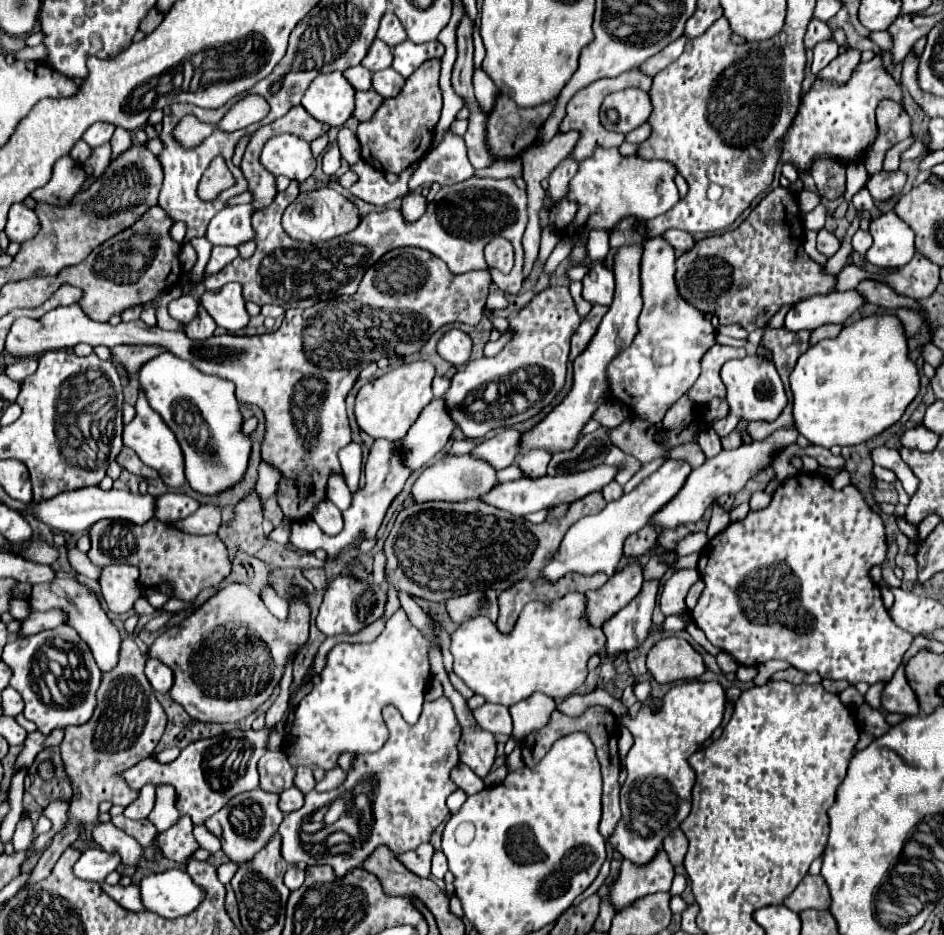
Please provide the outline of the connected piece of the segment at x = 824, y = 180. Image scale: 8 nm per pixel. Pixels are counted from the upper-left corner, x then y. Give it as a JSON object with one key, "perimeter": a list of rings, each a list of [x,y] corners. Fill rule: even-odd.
{"perimeter":[[[818,158],[812,164],[812,178],[822,198],[836,200],[844,196],[844,164],[830,158]]]}

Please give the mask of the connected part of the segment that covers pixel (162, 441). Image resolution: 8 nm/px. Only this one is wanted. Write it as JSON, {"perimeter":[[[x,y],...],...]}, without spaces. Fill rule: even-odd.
{"perimeter":[[[142,394],[138,396],[138,402],[136,402],[136,418],[124,426],[122,436],[124,436],[124,446],[132,448],[144,464],[158,470],[162,480],[170,488],[178,488],[184,484],[184,456],[180,450],[180,444],[178,444],[174,432],[170,432],[170,428],[166,428],[166,424],[162,424],[162,418],[146,404],[146,398]]]}

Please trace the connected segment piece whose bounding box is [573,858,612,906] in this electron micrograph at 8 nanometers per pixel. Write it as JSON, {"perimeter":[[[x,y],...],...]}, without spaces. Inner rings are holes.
{"perimeter":[[[607,858],[607,860],[600,868],[598,876],[596,877],[594,882],[582,894],[580,894],[580,896],[578,896],[576,900],[574,900],[573,905],[577,906],[578,904],[580,904],[580,902],[582,902],[582,900],[585,900],[586,898],[588,898],[588,896],[591,896],[599,890],[599,888],[604,884],[606,878],[610,875],[611,862],[612,860]]]}

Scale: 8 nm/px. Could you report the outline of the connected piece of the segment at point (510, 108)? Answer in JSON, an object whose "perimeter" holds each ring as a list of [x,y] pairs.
{"perimeter":[[[498,96],[496,106],[490,112],[488,122],[486,122],[486,140],[488,140],[490,152],[494,154],[494,158],[516,158],[522,154],[522,150],[532,146],[536,136],[538,136],[538,128],[548,118],[554,104],[556,102],[542,104],[536,108],[518,108],[508,96]]]}

